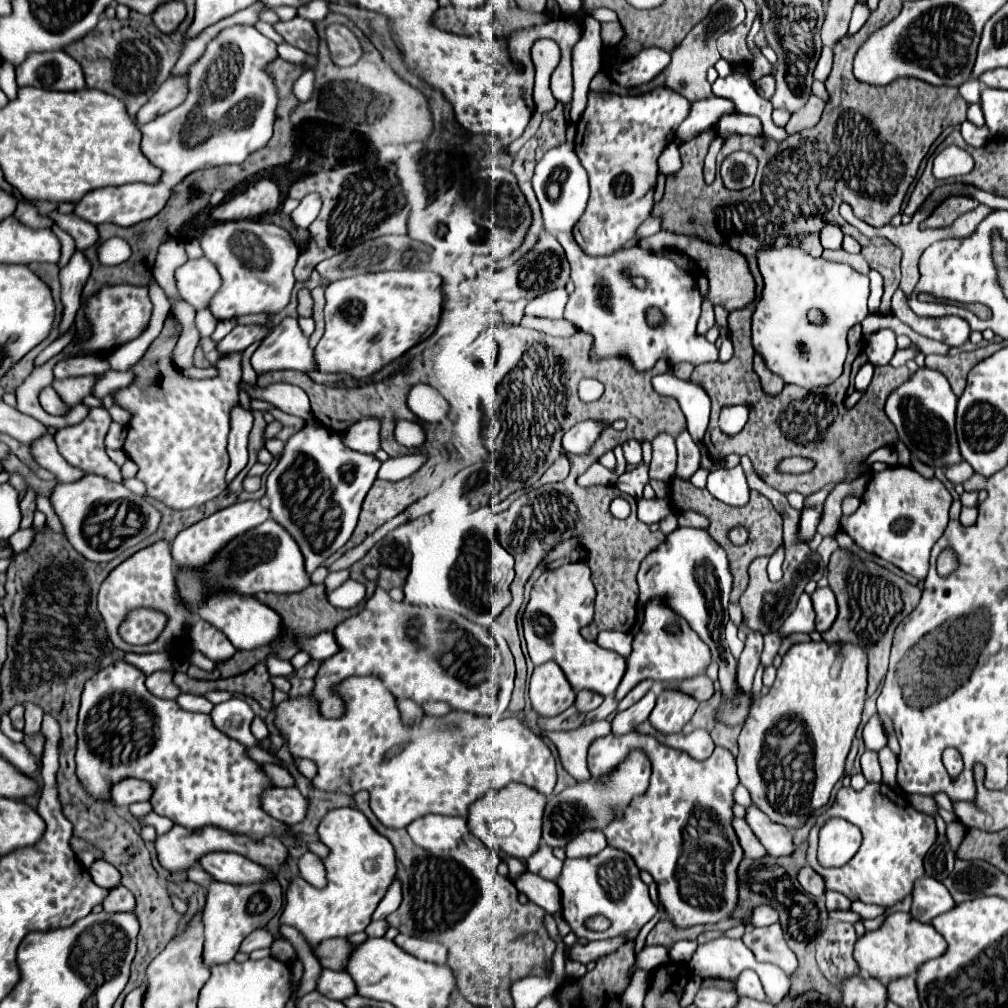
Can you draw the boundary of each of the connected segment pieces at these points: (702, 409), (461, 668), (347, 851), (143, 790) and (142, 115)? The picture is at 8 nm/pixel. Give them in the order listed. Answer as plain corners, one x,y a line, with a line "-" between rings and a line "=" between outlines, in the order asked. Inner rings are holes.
696,383
654,385
654,389
662,395
672,395
678,401
694,443
702,445
702,435
707,431
711,413
711,401
706,391
=
376,589
374,597
366,601
366,607
354,615
342,621
334,629
336,641
340,643
340,653
336,653
332,659
326,659
316,675
316,687
314,697
320,701
320,713
326,718
340,718
344,714
343,700
336,694
336,687
342,679
354,677
354,675
374,675
384,681
386,689
396,697
410,697
416,703
424,701
444,701
452,709
470,711
476,715
490,715
500,717
510,703
510,695
514,689
514,659
506,645
506,641
500,637
496,639
488,629
468,621
466,617
458,613
450,613
444,609
428,609
428,607
414,607
406,605
404,601
396,603
388,597
384,589
-
418,637
438,637
440,649
432,651
428,645
416,643
=
352,807
332,809
318,823
316,833
330,849
330,853
322,859
328,883
326,887
316,889
302,877
294,877
288,885
286,905
280,915
280,923
296,927
310,947
328,937
346,937
364,931
396,875
392,843
374,831
362,811
=
124,779
112,787
114,805
132,805
136,801
150,801
152,785
140,779
=
186,75
184,77
172,77
168,81
164,81
164,85
160,85
160,89
152,95
152,99
148,99
140,111
136,113
134,121
138,127
142,127
144,123
164,115
166,111
174,109
176,105
180,105
186,99
188,93
188,81

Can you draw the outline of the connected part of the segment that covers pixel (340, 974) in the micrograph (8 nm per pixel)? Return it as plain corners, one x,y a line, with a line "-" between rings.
324,969
316,981
316,989
336,1001
344,1001
346,997
356,995
356,985
346,971
328,971

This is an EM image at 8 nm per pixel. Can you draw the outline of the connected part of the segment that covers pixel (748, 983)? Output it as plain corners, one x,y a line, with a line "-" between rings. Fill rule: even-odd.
750,969
740,973
740,977
736,979
736,993
740,997
750,997
750,999
756,999
756,1001
766,1001
766,993
762,989
762,983
756,977
756,973
750,971

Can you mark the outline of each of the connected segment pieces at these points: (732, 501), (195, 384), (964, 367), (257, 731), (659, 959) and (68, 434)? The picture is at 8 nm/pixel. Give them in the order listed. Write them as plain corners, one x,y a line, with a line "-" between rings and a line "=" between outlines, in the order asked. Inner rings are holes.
740,465
734,469
718,469
708,475
706,489
720,501
728,505
746,505
750,499
750,489
=
168,325
162,329
160,337
150,345
146,355
138,365
132,367
136,379
130,387
116,391
116,403
126,407
132,413
128,423
128,435
122,445
122,451
130,461
138,465
136,479
148,487
148,495
160,499
172,509
190,509
198,507
226,489
226,471
228,471
228,453
226,439
230,431
230,411
238,403
238,385
242,381
242,352
228,353
217,362
218,375
212,379
186,379
180,369
172,363
172,349
176,341
170,337
=
988,347
974,349
970,353
958,353
958,355
926,355
926,367
928,369
938,369
948,381
954,391
954,395
960,395
962,389
966,387
966,375
968,371
982,361
984,357
992,355
=
256,716
252,721
251,731
257,740
261,740
269,736
269,730
265,721
258,716
=
644,947
640,953
636,953
636,963
632,965
630,969
630,977
634,975
636,969
642,969
642,971
654,971
658,969
660,965
664,965
668,961
668,949
666,947
=
90,409
88,417
78,423
78,425
70,425
70,427
64,427
60,429
54,439
56,439
56,447
58,447
58,453
74,467
86,471
86,473
94,473
108,481
116,481
116,483
122,483
122,475
120,475
120,467
114,465
106,451
104,451
104,435
108,433
108,427
112,423
112,417
106,409

